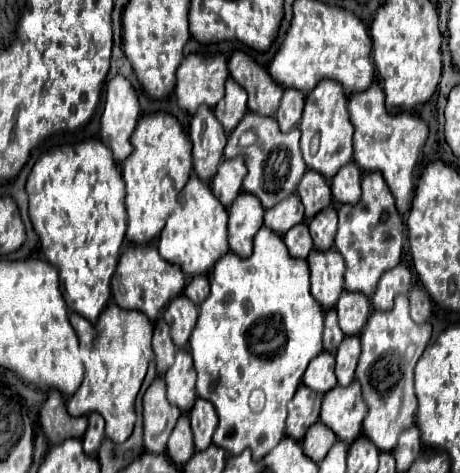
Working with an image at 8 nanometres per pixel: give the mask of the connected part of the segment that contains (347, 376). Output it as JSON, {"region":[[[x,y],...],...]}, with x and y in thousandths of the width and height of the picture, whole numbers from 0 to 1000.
{"region":[[[750,710],[750,719],[737,727],[737,736],[728,744],[728,757],[733,757],[728,786],[733,786],[733,812],[737,816],[767,808],[780,744],[785,744],[780,710]]]}

